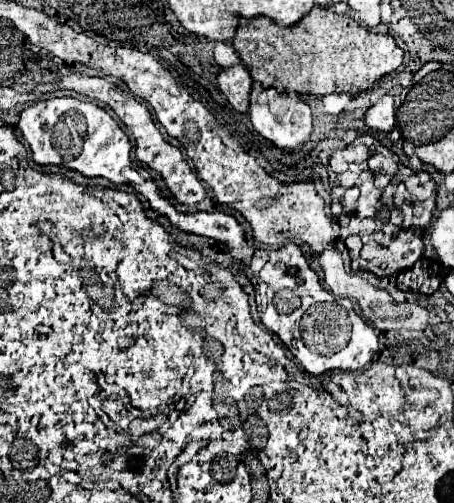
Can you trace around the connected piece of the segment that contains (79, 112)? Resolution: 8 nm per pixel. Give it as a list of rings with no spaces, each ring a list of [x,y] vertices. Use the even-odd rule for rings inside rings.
[[[77,97],[35,101],[21,111],[17,127],[33,151],[33,161],[39,165],[63,165],[77,169],[87,177],[107,177],[113,183],[129,183],[129,179],[133,179],[129,169],[131,147],[123,147],[123,143],[131,143],[127,133],[103,107],[91,101]]]

